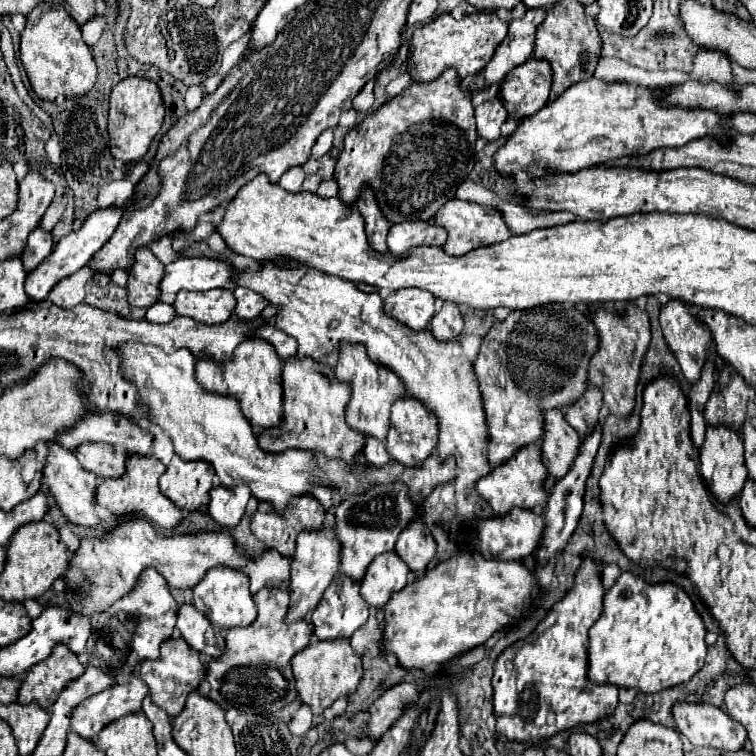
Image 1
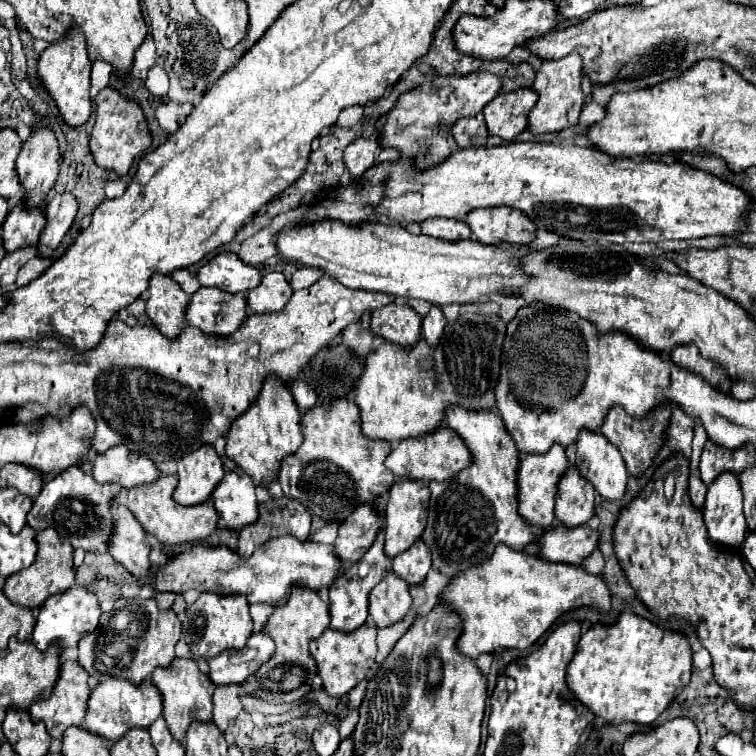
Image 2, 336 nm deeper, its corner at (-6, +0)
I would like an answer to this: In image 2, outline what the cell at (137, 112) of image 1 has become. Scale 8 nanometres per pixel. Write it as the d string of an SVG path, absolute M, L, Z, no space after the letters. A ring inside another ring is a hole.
M104 88L100 94L96 94L94 102L96 102L96 124L90 136L90 152L94 156L94 162L100 168L114 170L118 176L126 176L134 158L140 152L144 152L152 142L142 108L136 102L126 100L118 90L112 88Z

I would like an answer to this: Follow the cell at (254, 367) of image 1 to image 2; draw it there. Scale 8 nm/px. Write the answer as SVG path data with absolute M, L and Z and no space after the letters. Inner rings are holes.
M272 376L266 378L254 406L250 406L250 410L246 410L240 418L232 422L224 438L226 438L226 456L234 460L246 474L252 476L254 486L268 490L270 482L278 478L282 458L296 454L296 450L302 444L300 410L292 394L286 390L286 384Z

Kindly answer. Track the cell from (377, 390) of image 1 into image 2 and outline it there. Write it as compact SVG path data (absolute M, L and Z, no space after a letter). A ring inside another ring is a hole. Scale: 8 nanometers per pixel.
M462 314L456 322L448 322L438 346L428 348L424 340L414 348L400 348L384 342L366 358L364 374L356 384L356 400L362 416L362 434L372 440L388 440L394 446L404 438L430 434L446 416L448 406L460 406L464 410L492 410L494 388L500 378L500 354L506 334L506 322L498 314Z

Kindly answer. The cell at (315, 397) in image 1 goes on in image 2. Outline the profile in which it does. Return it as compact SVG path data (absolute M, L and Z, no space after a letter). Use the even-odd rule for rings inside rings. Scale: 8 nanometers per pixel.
M334 400L330 410L316 404L302 416L304 442L296 454L282 460L278 482L284 496L302 502L314 516L328 522L344 522L352 510L376 500L394 484L394 474L384 466L392 444L368 440L360 430L360 410L350 400Z

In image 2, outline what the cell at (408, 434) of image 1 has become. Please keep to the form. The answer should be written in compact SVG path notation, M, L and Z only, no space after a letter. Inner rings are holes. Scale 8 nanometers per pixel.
M438 428L432 434L420 436L420 438L408 438L398 444L396 450L386 458L384 462L388 470L398 476L398 478L416 478L416 480L426 480L426 482L442 482L452 476L456 476L460 470L468 468L472 464L470 450L466 448L464 440L452 430L452 428Z

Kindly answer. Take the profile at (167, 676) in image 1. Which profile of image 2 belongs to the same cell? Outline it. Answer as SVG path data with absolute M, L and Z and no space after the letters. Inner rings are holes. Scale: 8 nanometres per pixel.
M174 660L172 666L168 668L156 668L152 674L152 682L160 688L162 698L164 698L164 720L170 728L170 734L182 742L186 736L188 726L192 720L198 722L212 722L212 694L214 694L214 684L212 680L200 672L198 664L194 660Z

